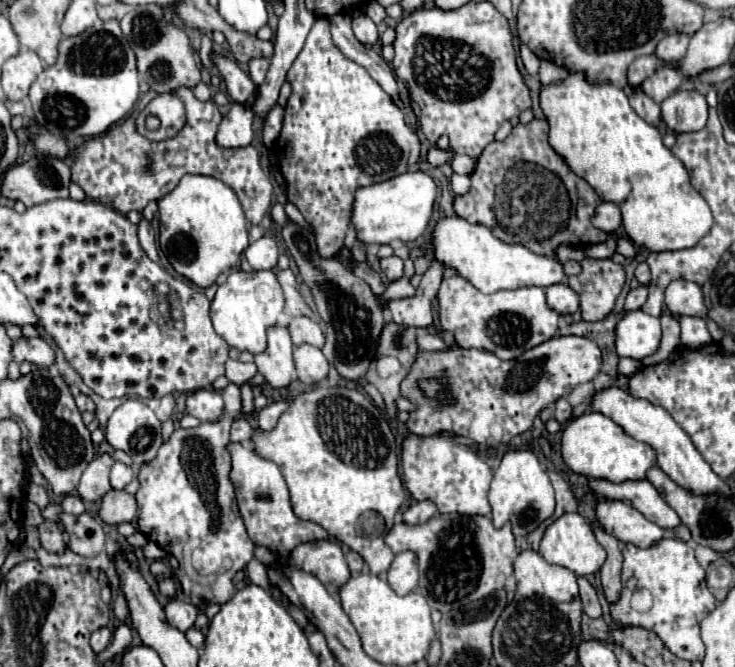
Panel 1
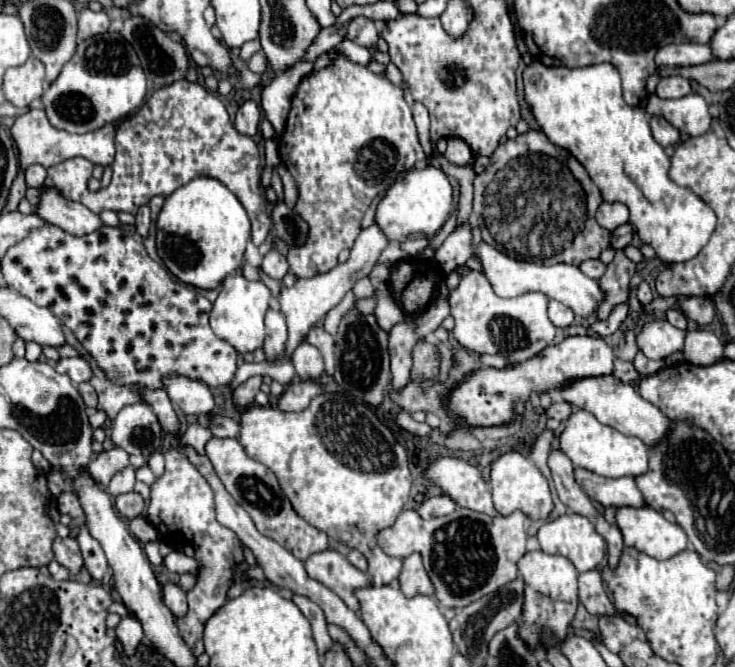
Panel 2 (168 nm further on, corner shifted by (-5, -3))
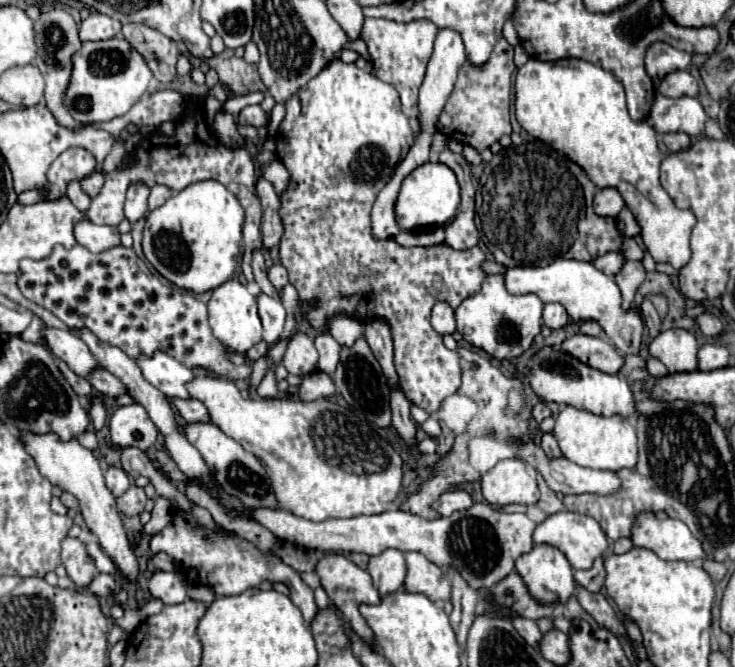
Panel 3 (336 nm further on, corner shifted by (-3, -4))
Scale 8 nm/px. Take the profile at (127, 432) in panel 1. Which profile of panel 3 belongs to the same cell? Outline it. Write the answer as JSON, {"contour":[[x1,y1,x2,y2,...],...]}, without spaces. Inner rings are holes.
{"contour":[[130,404,118,408,110,418,110,436,112,442,120,448,140,448,148,450,154,446,158,430,148,418,146,410,140,404]]}

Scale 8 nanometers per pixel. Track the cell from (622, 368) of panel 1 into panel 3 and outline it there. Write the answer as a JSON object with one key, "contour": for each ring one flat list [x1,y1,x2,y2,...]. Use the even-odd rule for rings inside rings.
{"contour":[[556,258,552,264,544,268,542,266,506,268,504,280,506,280,506,290,510,294,536,294,542,302,560,302,574,322,596,320,616,348,620,348,624,354,638,354,644,330,640,314,634,310,626,312,620,308,622,298,618,284,600,270,596,270,590,262]]}

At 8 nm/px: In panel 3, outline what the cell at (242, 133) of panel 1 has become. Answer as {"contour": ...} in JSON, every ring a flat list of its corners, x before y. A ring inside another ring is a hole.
{"contour":[[246,106,240,114,238,114,238,124,252,124,252,126,256,126,256,128,260,128,260,126,264,126,268,122,268,118,266,118,266,114,264,114,264,110,260,108,260,106]]}

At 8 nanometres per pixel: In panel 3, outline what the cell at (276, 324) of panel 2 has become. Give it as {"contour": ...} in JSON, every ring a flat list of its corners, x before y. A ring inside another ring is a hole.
{"contour":[[258,294,258,314,262,318,262,328,264,328,264,340,268,344,278,342,284,322,286,322,286,310,280,300,270,298,266,294]]}

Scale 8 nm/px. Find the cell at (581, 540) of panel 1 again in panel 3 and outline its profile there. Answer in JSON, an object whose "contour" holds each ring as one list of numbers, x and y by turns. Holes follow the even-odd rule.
{"contour":[[568,510,548,516,542,524,536,526,532,538,536,544,556,546,568,558,568,562,572,564,574,570,588,570,592,566,592,562,596,558,600,558,608,546,606,534,594,518,584,516,584,514,576,514,576,512,568,512]]}

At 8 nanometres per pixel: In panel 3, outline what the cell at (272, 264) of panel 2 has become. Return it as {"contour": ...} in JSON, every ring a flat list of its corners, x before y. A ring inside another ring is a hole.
{"contour":[[274,264,268,270,268,280,276,286,276,288,284,288,288,284,288,270,282,264]]}

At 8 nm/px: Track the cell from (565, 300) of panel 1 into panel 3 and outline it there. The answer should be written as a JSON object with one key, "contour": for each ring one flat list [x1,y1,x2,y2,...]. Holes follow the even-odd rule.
{"contour":[[544,304,544,314,542,314,542,320,548,328,552,330,558,330,558,328,564,328,566,322,568,322,568,314,566,314,566,308,562,304]]}

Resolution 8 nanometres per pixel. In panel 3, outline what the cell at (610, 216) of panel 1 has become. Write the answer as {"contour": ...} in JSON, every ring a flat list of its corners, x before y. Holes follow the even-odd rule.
{"contour":[[614,188,598,190,594,196,594,212,604,218,616,218,624,208,624,200]]}

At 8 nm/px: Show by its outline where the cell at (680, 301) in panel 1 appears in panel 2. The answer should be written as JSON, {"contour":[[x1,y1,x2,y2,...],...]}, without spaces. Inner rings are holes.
{"contour":[[686,297,680,305,684,315,698,325,710,325,714,319,714,305,706,297]]}

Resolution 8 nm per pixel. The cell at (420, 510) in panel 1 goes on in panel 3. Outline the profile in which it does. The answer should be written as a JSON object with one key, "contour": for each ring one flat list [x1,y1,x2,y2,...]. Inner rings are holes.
{"contour":[[464,490,444,492,444,496,440,496,440,500,436,500,436,512,440,512,440,516,450,516,452,512,466,510,470,506,472,506,472,498]]}

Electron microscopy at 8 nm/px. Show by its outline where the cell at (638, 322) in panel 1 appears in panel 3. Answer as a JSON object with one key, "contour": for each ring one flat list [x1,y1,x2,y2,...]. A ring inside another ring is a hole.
{"contour":[[670,328,660,332,648,346,648,354,660,360,670,372,692,372,698,368,696,362,698,342,694,334,682,328]]}

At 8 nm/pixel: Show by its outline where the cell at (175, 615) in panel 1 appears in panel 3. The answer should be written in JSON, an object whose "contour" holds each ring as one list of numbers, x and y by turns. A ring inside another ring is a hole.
{"contour":[[154,572,148,582,150,594,164,604,180,604,186,600,186,578,182,572]]}

